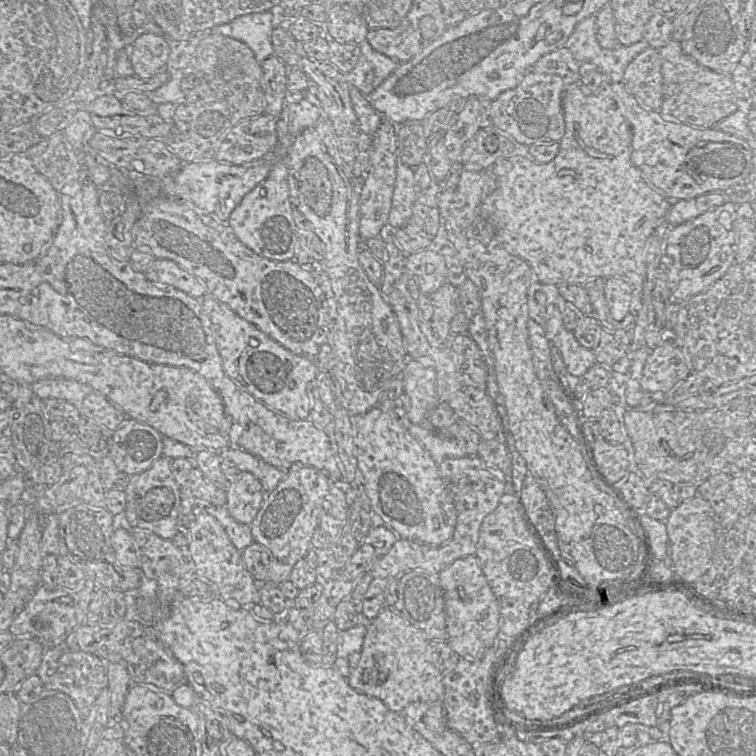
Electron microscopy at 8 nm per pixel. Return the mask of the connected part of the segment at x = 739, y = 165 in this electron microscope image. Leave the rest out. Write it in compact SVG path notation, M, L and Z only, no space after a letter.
M611 79L609 83L614 92L614 99L632 127L633 164L641 171L646 182L669 200L691 199L710 191L725 190L743 181L750 174L752 149L745 139L725 133L717 127L694 127L678 121L670 121L660 112L643 108L622 79Z

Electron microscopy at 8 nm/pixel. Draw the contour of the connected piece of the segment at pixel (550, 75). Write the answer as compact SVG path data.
M563 47L541 57L515 88L502 92L491 103L493 127L509 136L516 144L530 146L541 142L559 142L565 134L562 97L574 85L580 83L580 64L573 53Z

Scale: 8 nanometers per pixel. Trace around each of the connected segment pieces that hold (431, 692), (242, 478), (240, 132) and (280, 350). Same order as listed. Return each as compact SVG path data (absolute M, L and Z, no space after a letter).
M385 606L371 622L368 622L367 633L360 651L360 662L356 668L351 668L347 682L356 691L379 699L395 713L401 713L413 702L442 702L443 675L428 660L427 646L428 641L420 629Z
M240 472L227 488L225 507L238 522L251 525L266 497L261 482L249 472Z
M262 114L232 127L222 139L215 159L232 165L258 160L277 145L276 118Z
M217 304L210 321L223 368L232 380L274 413L293 420L309 418L307 387L318 375L315 359L291 353L225 304Z

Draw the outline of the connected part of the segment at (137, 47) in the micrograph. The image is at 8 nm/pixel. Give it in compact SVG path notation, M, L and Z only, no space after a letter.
M150 32L138 35L129 48L134 76L150 78L164 70L169 54L169 42L163 36Z

